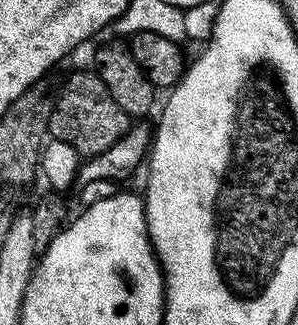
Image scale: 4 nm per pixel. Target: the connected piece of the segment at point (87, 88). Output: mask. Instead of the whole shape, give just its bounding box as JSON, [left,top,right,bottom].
[47,71,128,158]

